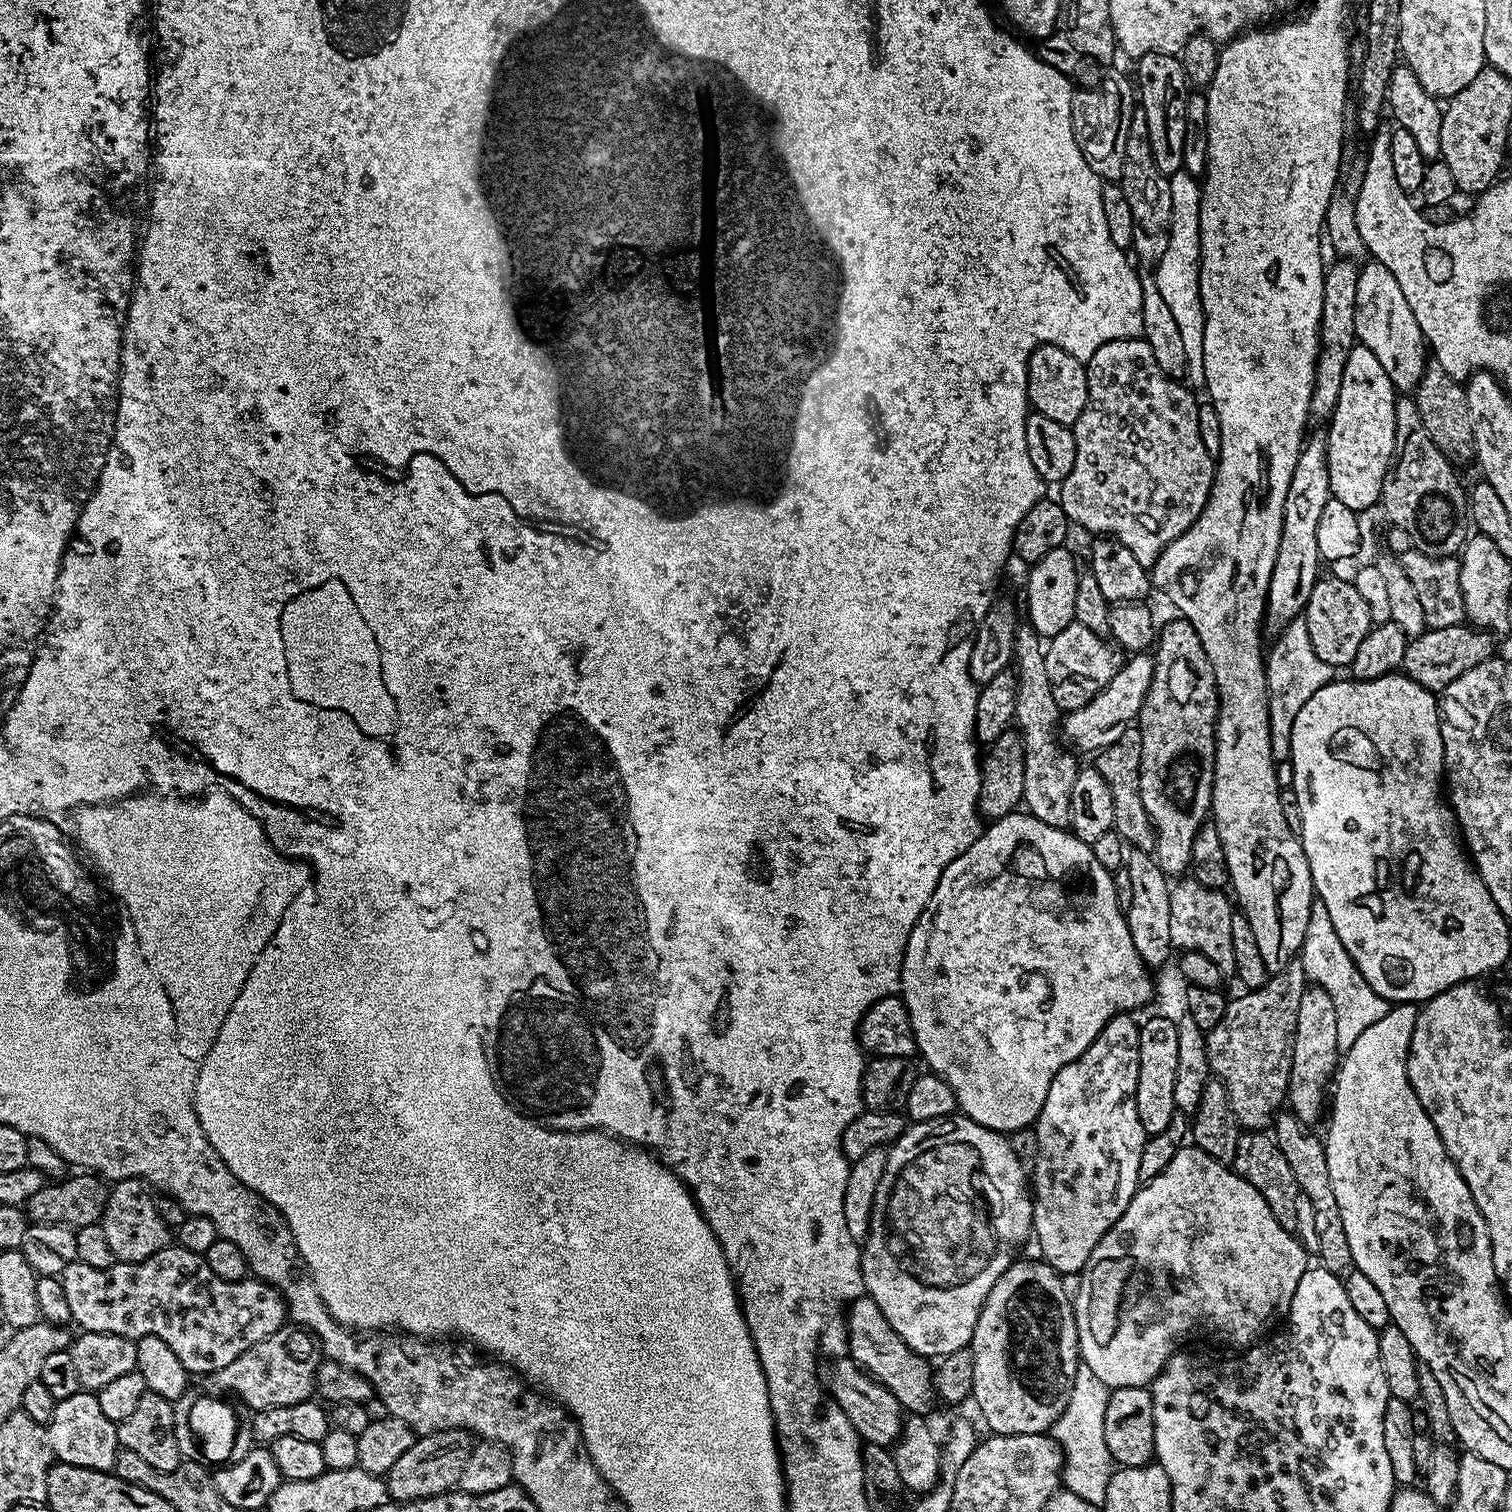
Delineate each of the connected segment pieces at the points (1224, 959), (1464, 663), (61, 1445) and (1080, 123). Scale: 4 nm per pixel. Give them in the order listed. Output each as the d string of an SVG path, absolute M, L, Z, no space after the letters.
M1180 878L1171 885L1170 938L1173 949L1206 954L1221 974L1235 973L1234 945L1231 937L1231 916L1234 904L1218 888L1202 886L1194 878Z
M1467 622L1441 629L1428 628L1420 636L1411 637L1406 646L1406 654L1402 665L1403 675L1409 676L1418 686L1427 692L1439 694L1444 691L1454 678L1462 678L1466 670L1474 670L1482 662L1493 659L1496 648L1493 633L1475 627Z
M81 1390L70 1398L59 1401L54 1410L54 1418L46 1426L53 1457L59 1463L82 1466L99 1472L112 1472L116 1467L116 1425L98 1406L95 1394Z
M1112 72L1093 88L1084 88L1081 92L1079 89L1072 94L1072 129L1078 150L1082 150L1090 170L1104 182L1119 181L1122 162L1126 158L1126 134L1130 130L1132 109L1138 100L1133 81L1129 77L1128 80L1120 72Z

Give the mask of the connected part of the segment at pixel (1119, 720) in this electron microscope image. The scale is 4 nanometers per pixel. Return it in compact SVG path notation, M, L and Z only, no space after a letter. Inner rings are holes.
M1148 654L1133 655L1128 658L1125 664L1123 661L1117 667L1112 681L1094 699L1086 702L1086 706L1069 712L1063 717L1063 739L1073 749L1081 748L1082 751L1089 752L1089 754L1095 754L1101 748L1110 746L1110 742L1115 742L1122 734L1122 730L1129 728L1133 721L1139 717L1140 707L1152 681L1153 663L1153 657Z

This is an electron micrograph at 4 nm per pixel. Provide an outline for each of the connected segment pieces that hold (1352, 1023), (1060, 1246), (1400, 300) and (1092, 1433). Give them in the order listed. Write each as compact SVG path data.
M1319 898L1313 899L1310 922L1306 922L1306 938L1300 947L1298 958L1309 981L1322 986L1322 990L1326 990L1326 994L1330 994L1330 999L1334 1001L1334 1011L1338 1013L1338 1046L1342 1050L1347 1050L1358 1039L1358 1034L1366 1030L1366 1026L1378 1022L1378 1018L1388 1012L1389 1001L1383 1000L1370 986L1370 982L1362 978L1346 946L1342 946L1342 938L1338 938L1334 922L1330 922L1330 913Z
M1121 1014L1110 1021L1105 1028L1094 1038L1094 1042L1088 1045L1088 1049L1080 1054L1076 1060L1071 1060L1065 1068L1058 1070L1054 1082L1048 1084L1046 1102L1040 1108L1040 1115L1036 1117L1034 1135L1036 1137L1036 1159L1030 1168L1030 1184L1034 1189L1032 1201L1032 1232L1036 1244L1040 1247L1039 1255L1043 1263L1049 1264L1057 1274L1083 1272L1090 1254L1094 1254L1094 1246L1102 1242L1102 1238L1122 1218L1126 1206L1130 1206L1130 1198L1134 1198L1136 1189L1140 1187L1138 1178L1138 1161L1142 1158L1142 1146L1145 1142L1145 1134L1142 1130L1142 1122L1138 1122L1138 1106L1136 1105L1136 1091L1138 1090L1138 1038L1140 1026L1133 1022L1128 1014Z
M1368 262L1361 267L1354 326L1357 341L1378 358L1397 393L1411 393L1418 386L1426 367L1426 341L1423 330L1418 326L1418 318L1414 318L1414 310L1410 310L1410 302L1406 302L1406 294L1402 294L1402 286L1398 286L1398 278L1394 278L1386 266Z
M1081 1363L1074 1374L1070 1402L1066 1402L1066 1410L1062 1410L1058 1422L1050 1430L1052 1439L1060 1445L1060 1452L1064 1456L1063 1487L1078 1494L1078 1498L1101 1506L1106 1502L1106 1488L1110 1486L1114 1471L1112 1455L1110 1450L1106 1450L1106 1402L1109 1391L1102 1378L1098 1378L1090 1366Z

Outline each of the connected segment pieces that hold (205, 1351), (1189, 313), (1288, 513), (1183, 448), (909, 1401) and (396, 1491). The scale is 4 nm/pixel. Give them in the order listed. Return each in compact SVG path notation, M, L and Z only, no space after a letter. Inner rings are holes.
M179 1246L166 1247L141 1264L117 1262L109 1268L95 1268L77 1262L66 1266L59 1278L66 1290L72 1320L80 1323L79 1327L83 1331L118 1334L134 1341L143 1336L162 1338L162 1342L166 1342L166 1346L170 1346L170 1350L178 1354L178 1362L182 1362L182 1366L190 1374L214 1374L222 1370L222 1366L230 1366L230 1362L246 1354L246 1350L250 1350L254 1342L270 1338L270 1334L286 1324L286 1305L277 1288L255 1278L222 1282L222 1278L218 1278L218 1274L210 1270L203 1256Z
M1180 169L1169 177L1172 221L1170 222L1170 242L1166 254L1154 266L1158 294L1166 301L1170 314L1178 326L1182 346L1186 350L1186 380L1193 389L1204 388L1204 355L1202 338L1206 338L1206 318L1200 297L1200 193L1201 185L1197 177Z
M1320 434L1307 441L1300 449L1298 466L1294 466L1294 478L1290 478L1290 490L1286 490L1286 506L1282 514L1282 538L1278 542L1278 558L1274 558L1274 570L1270 576L1268 591L1268 607L1264 609L1263 627L1273 634L1284 631L1284 627L1303 613L1306 602L1310 598L1310 590L1314 590L1316 581L1321 575L1322 561L1318 550L1318 522L1322 518L1322 509L1332 499L1330 490L1330 470L1328 469L1328 437Z
M1142 338L1123 339L1105 340L1102 346L1098 346L1096 353L1086 361L1088 369L1086 406L1082 410L1078 422L1071 425L1076 447L1074 468L1070 470L1070 474L1066 474L1066 478L1058 486L1058 492L1060 492L1058 499L1062 510L1075 527L1077 524L1078 527L1085 528L1088 532L1096 532L1092 534L1103 534L1105 537L1117 540L1122 546L1126 546L1126 550L1130 550L1130 554L1134 554L1134 558L1138 558L1138 562L1142 562L1144 568L1150 570L1156 565L1156 560L1162 554L1165 546L1174 542L1174 538L1178 538L1186 530L1190 530L1190 526L1198 518L1198 514L1202 514L1212 489L1212 479L1216 477L1217 461L1214 459L1214 453L1206 450L1206 442L1202 442L1202 434L1198 434L1200 404L1192 397L1193 389L1185 386L1179 379L1162 374L1162 370L1158 370L1158 361L1154 358L1154 353Z
M866 1294L851 1301L846 1312L848 1325L848 1351L853 1364L867 1372L873 1380L886 1385L890 1394L898 1398L901 1409L908 1414L928 1414L934 1405L934 1389L932 1387L933 1365L923 1356L919 1356L910 1346L898 1338L894 1326L886 1322L886 1314L878 1310L878 1302L874 1302Z
M451 1428L420 1436L386 1473L389 1497L396 1502L407 1502L434 1498L443 1492L453 1491L462 1478L462 1470L470 1458L473 1443L472 1433L464 1428Z

